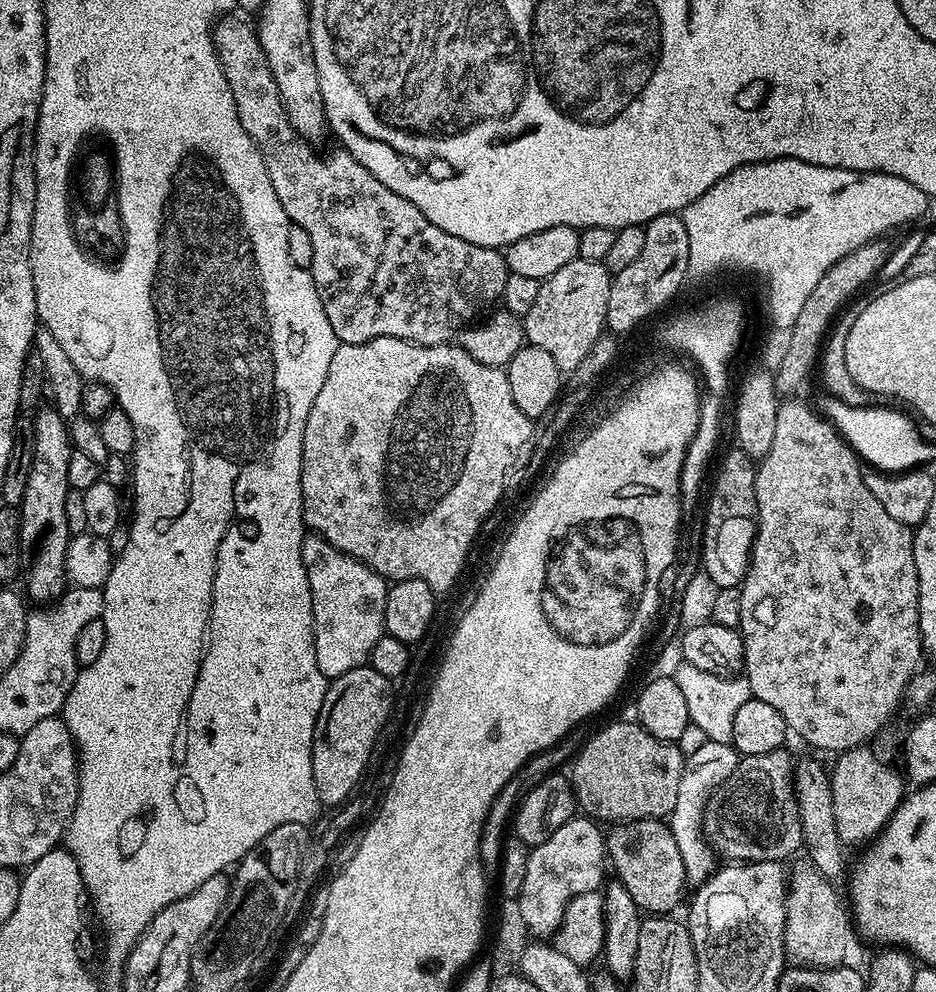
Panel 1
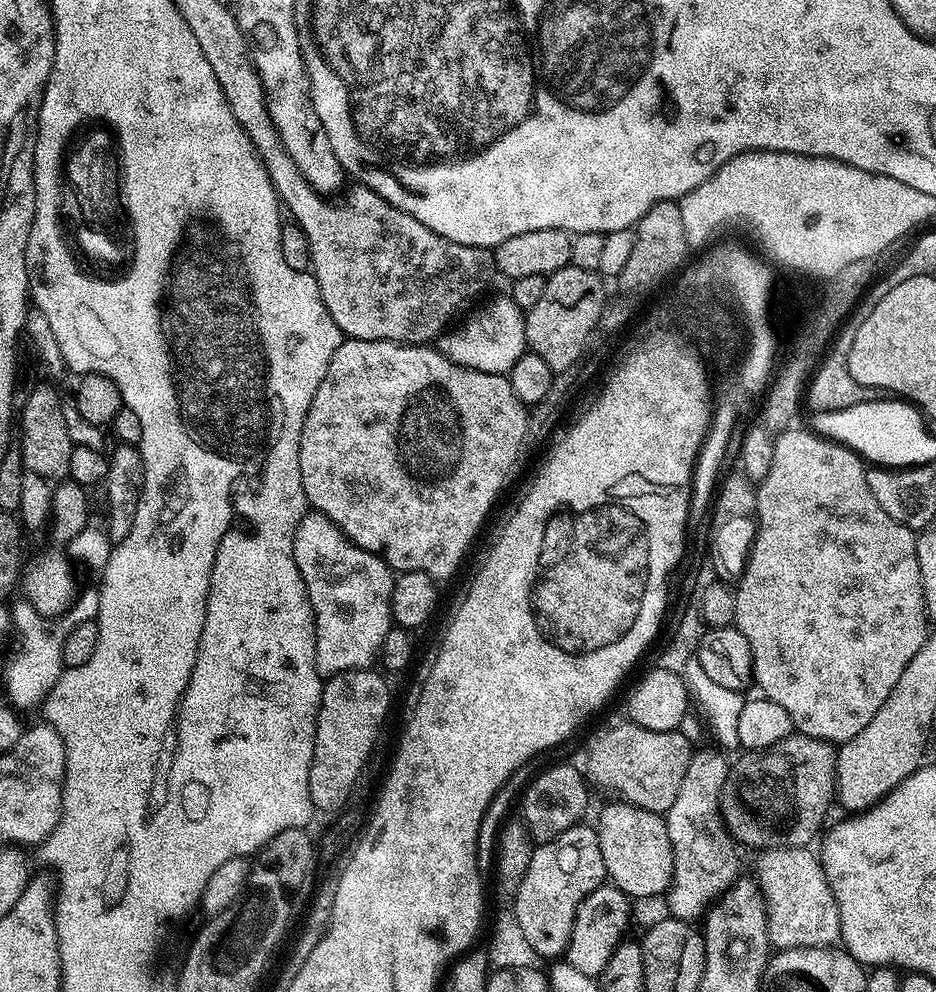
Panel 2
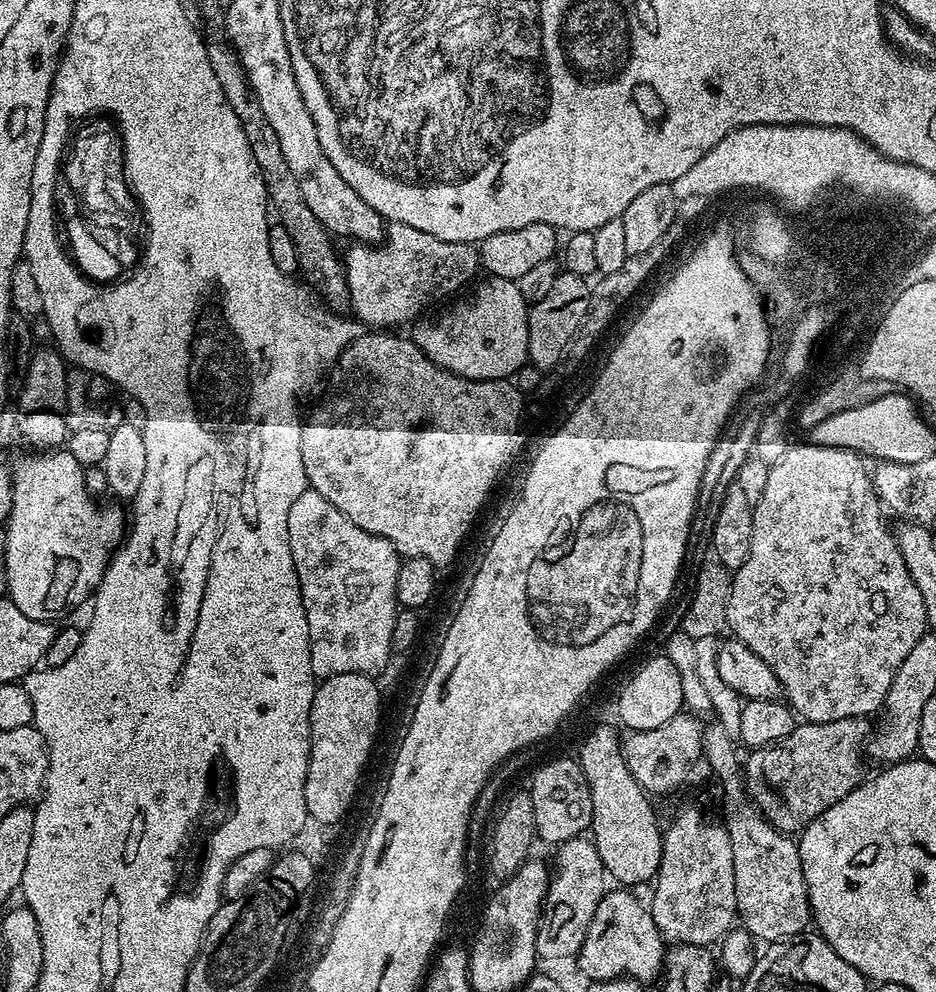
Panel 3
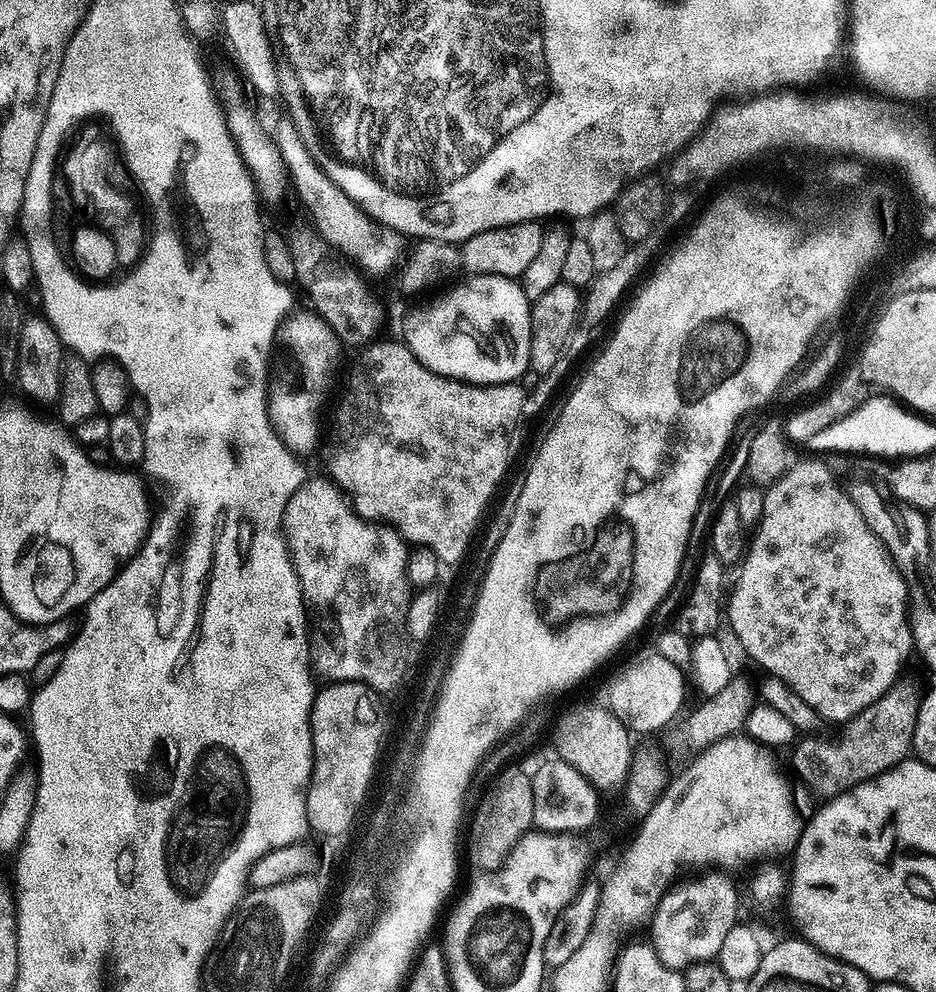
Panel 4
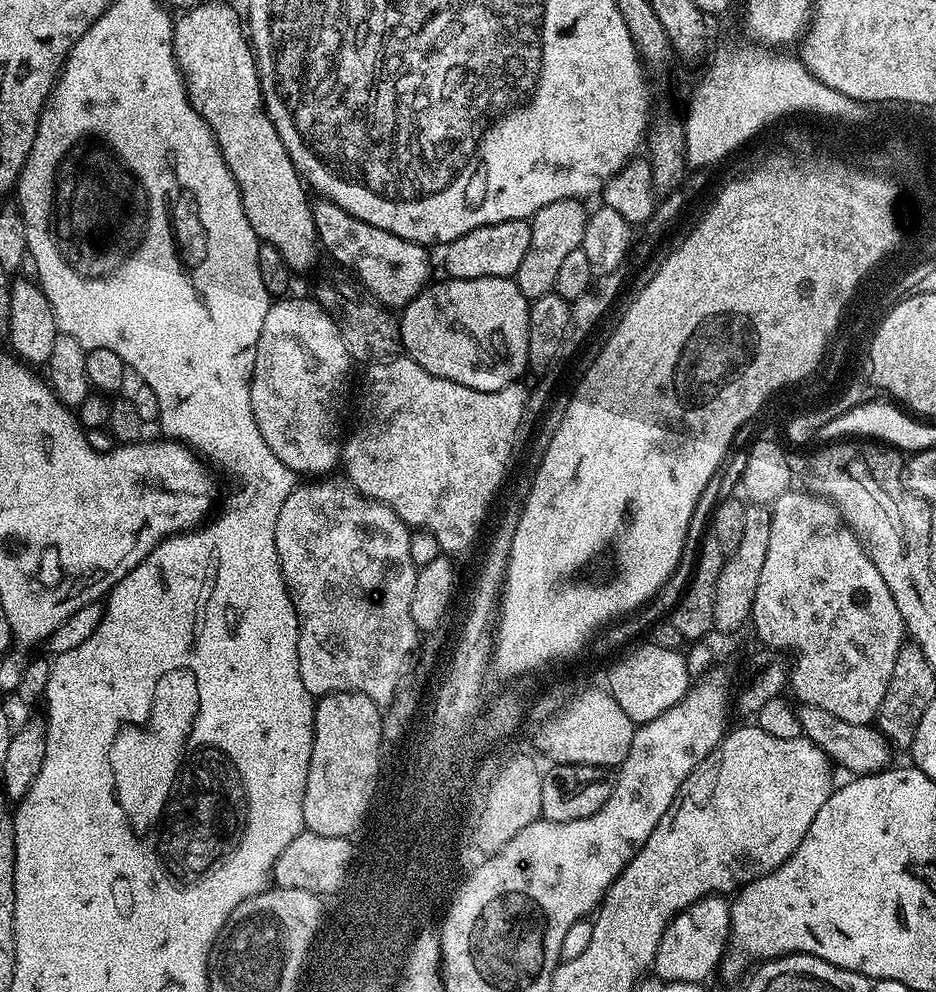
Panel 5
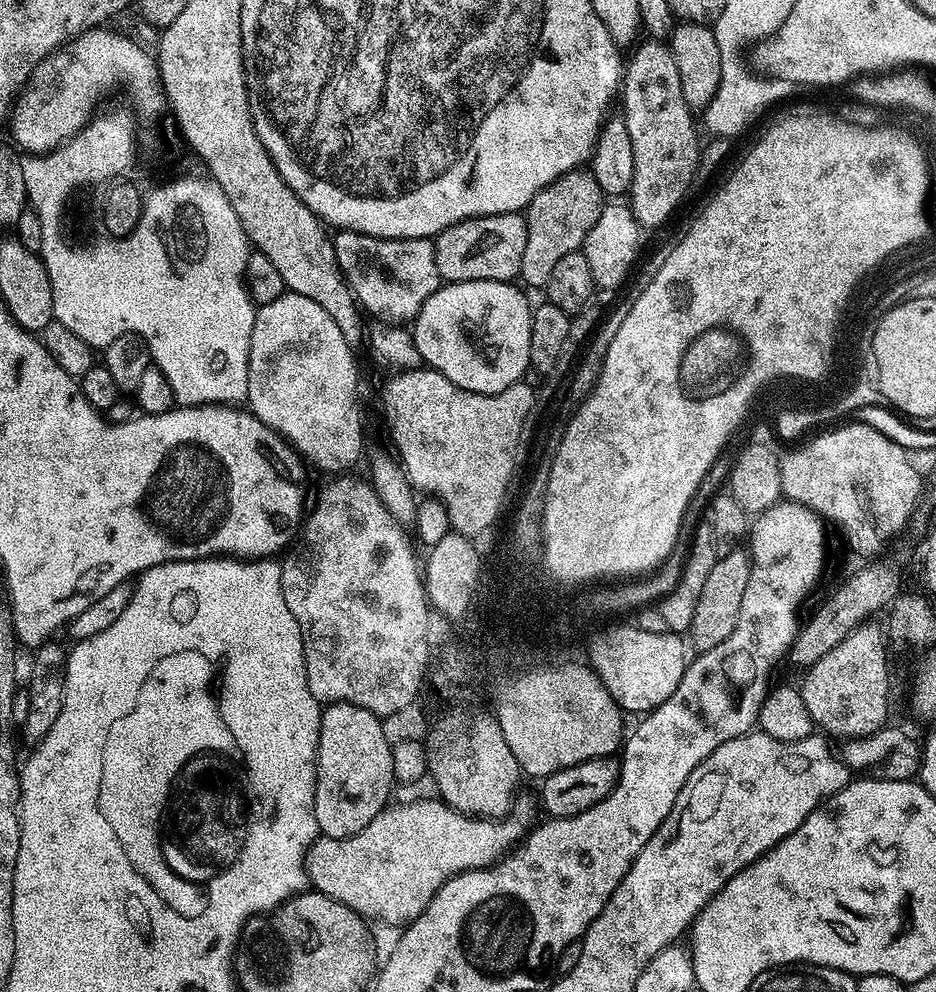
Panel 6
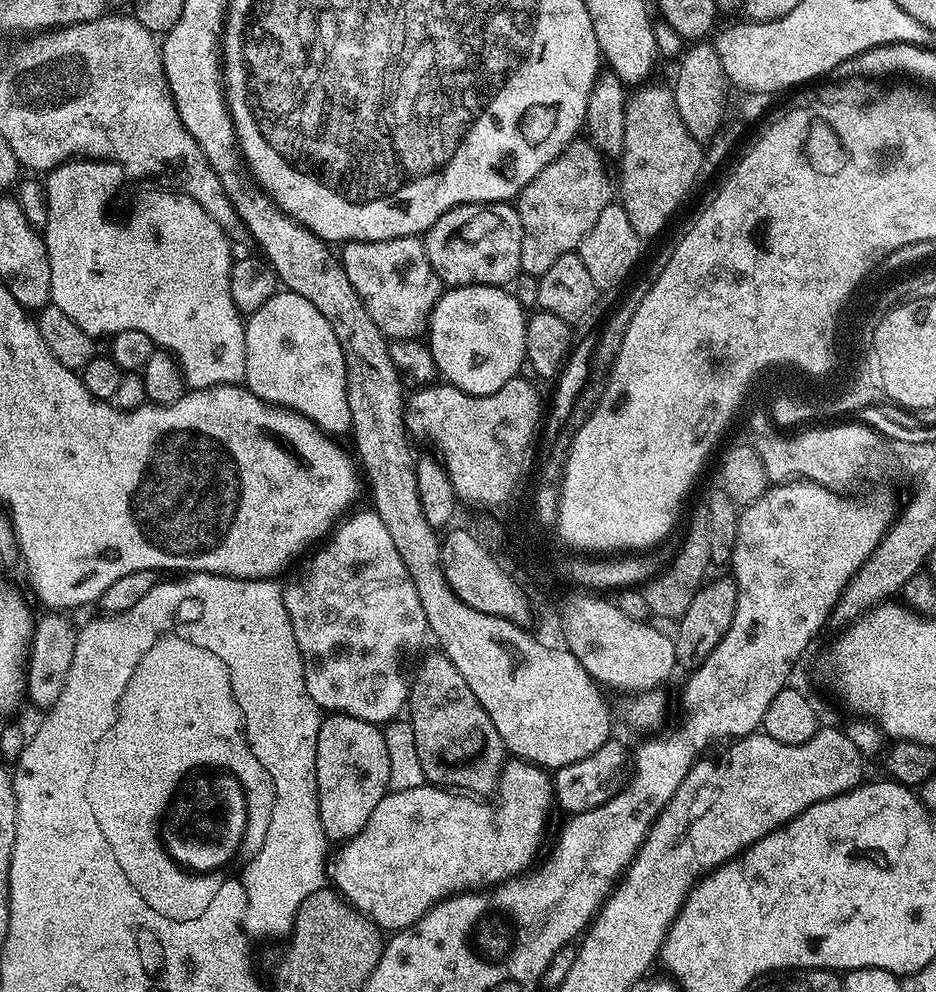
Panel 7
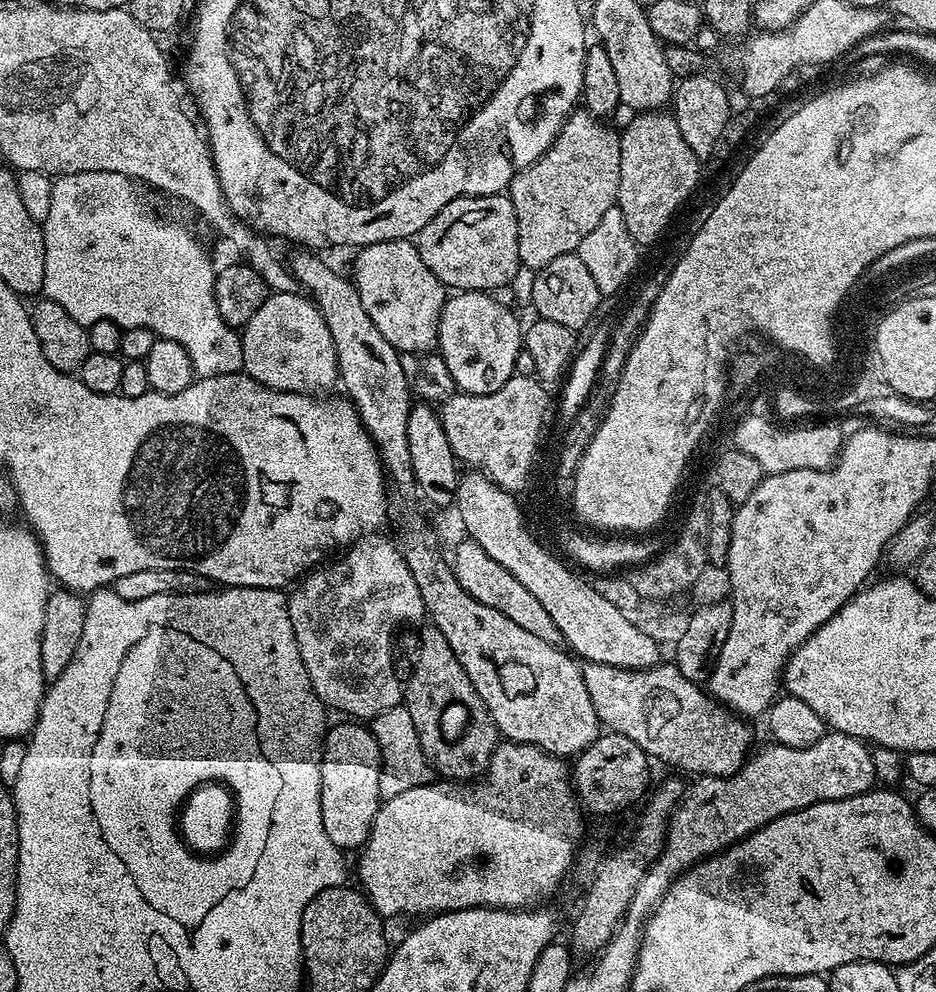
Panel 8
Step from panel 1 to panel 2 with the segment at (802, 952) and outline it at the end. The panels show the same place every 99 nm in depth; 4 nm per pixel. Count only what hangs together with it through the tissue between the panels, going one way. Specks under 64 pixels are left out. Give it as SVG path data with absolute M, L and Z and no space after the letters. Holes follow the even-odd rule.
M765 848L756 860L754 883L764 905L764 917L768 920L768 942L773 949L826 948L840 940L840 919L834 896L826 882L815 851L802 848Z

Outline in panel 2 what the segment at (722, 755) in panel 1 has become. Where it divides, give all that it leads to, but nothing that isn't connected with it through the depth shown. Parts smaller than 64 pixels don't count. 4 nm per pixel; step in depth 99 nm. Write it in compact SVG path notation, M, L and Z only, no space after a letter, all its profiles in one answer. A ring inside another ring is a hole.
M697 751L693 755L686 778L678 786L678 798L674 798L674 806L666 813L670 846L674 850L672 883L666 901L672 911L669 913L677 920L699 921L738 879L738 845L720 815L720 790L728 780L730 764L716 752Z

